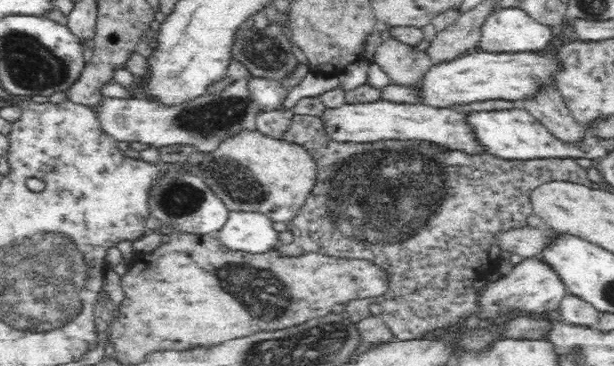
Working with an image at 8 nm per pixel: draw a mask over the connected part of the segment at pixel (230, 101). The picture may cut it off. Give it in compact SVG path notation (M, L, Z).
M206 93L179 107L157 105L144 98L102 97L89 108L100 122L101 130L114 141L138 141L157 148L166 145L191 145L200 151L214 151L222 138L227 138L240 129L256 129L256 119L260 112L250 97L220 97L218 93Z

